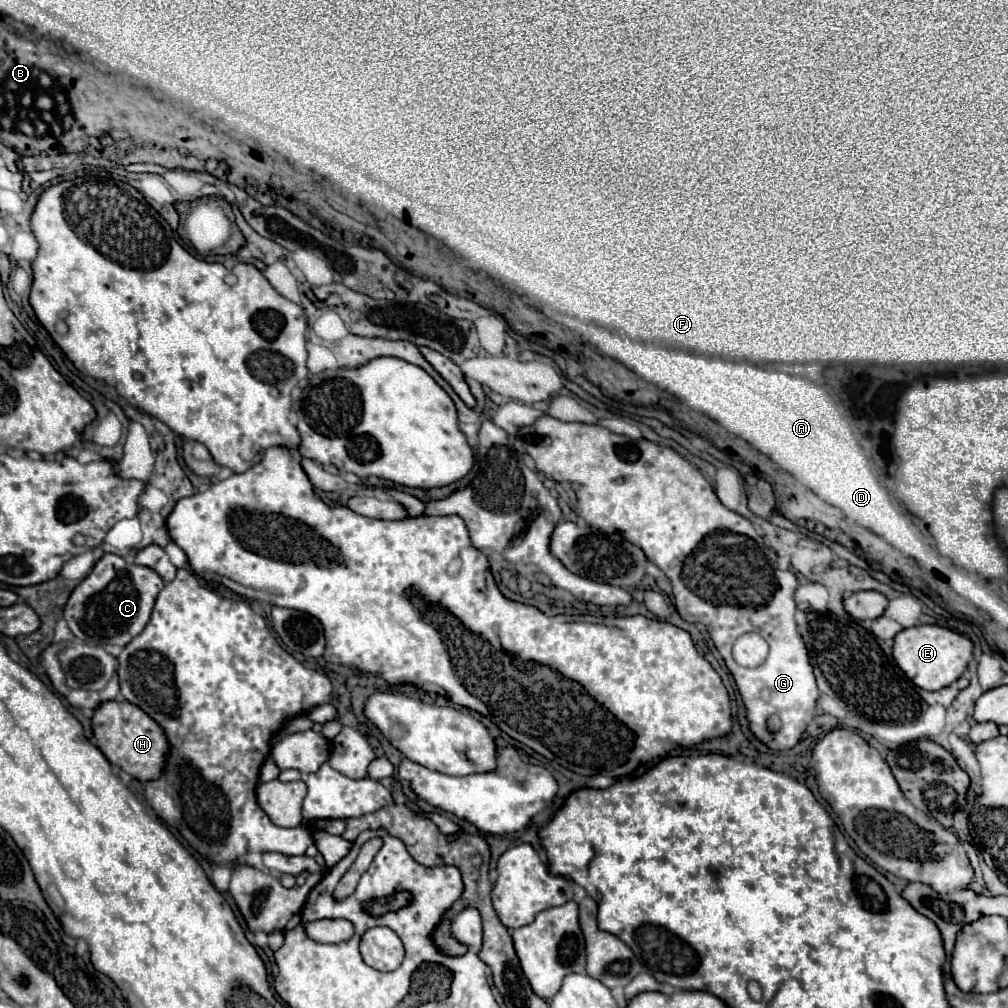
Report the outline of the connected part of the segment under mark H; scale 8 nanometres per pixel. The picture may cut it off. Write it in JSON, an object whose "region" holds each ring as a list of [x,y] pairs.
{"region":[[[128,701],[102,703],[94,711],[92,729],[100,751],[112,765],[120,767],[122,771],[126,771],[128,775],[132,775],[142,783],[158,779],[162,775],[168,755],[168,737],[164,729],[136,705],[130,705]]]}

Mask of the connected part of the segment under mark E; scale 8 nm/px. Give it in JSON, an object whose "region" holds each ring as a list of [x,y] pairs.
{"region":[[[916,625],[902,629],[894,637],[892,657],[902,673],[914,681],[916,687],[926,691],[938,691],[952,685],[972,659],[972,641],[952,629],[940,625]]]}

